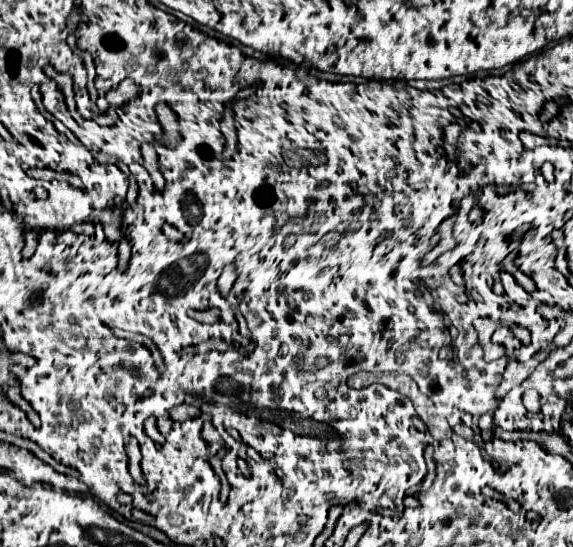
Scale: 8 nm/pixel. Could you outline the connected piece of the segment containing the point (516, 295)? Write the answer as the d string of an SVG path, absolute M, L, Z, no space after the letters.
M497 271L497 279L500 280L505 294L509 296L509 303L516 302L525 310L529 306L529 294L516 282L514 277L506 272Z

